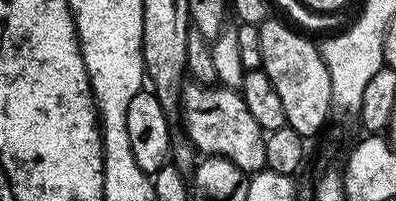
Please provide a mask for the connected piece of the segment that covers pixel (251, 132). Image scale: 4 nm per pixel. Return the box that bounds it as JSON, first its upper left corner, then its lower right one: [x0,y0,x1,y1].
[179,84,266,176]

